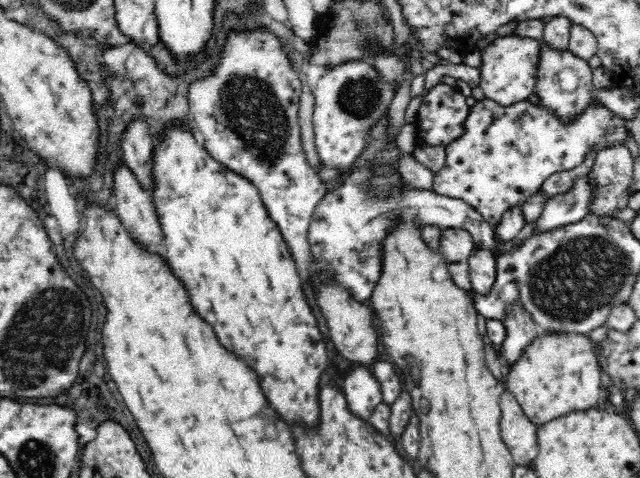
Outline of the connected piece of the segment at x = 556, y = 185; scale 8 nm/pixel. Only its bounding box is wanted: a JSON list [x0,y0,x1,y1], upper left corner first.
[540,148,597,199]

